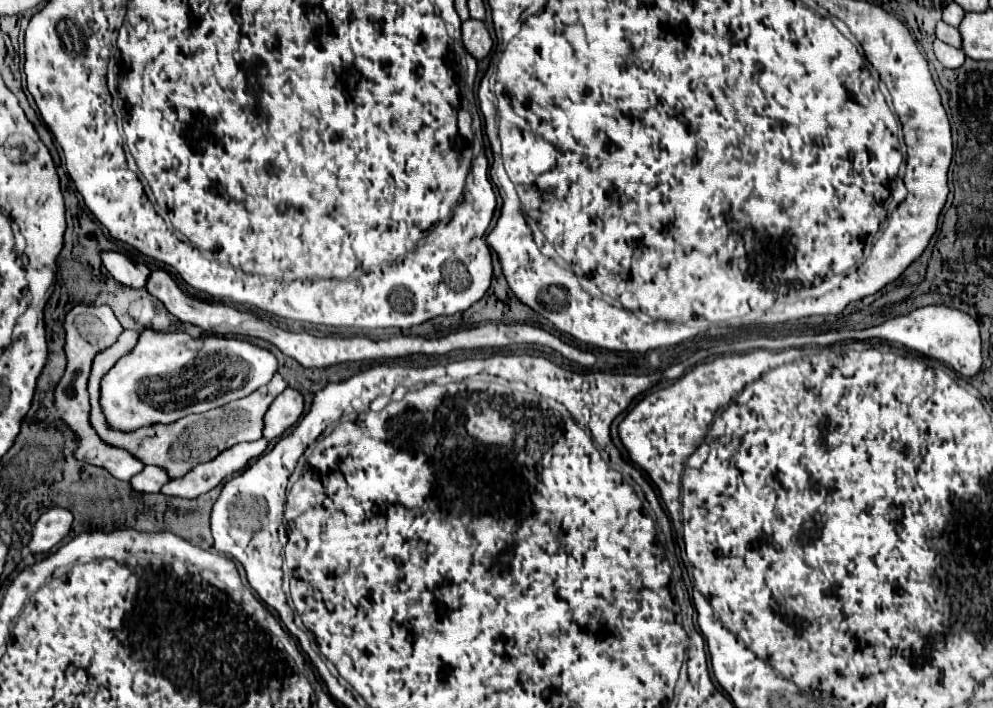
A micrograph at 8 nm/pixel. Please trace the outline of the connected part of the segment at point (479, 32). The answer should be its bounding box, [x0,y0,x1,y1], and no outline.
[463,20,493,60]

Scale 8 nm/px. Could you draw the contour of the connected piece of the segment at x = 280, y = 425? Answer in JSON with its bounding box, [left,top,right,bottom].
[265,386,303,440]

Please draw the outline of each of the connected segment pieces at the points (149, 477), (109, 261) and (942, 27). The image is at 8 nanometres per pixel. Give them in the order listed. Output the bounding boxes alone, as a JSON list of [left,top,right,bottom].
[[131,466,171,492],[103,252,151,288],[937,22,961,48]]

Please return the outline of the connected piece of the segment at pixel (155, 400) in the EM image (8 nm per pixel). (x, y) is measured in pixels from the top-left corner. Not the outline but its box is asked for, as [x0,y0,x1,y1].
[101,330,277,430]

